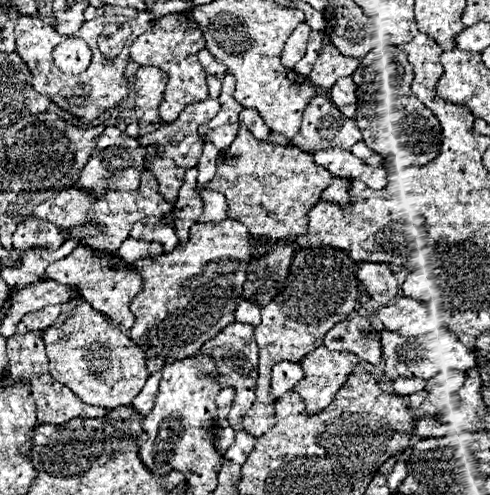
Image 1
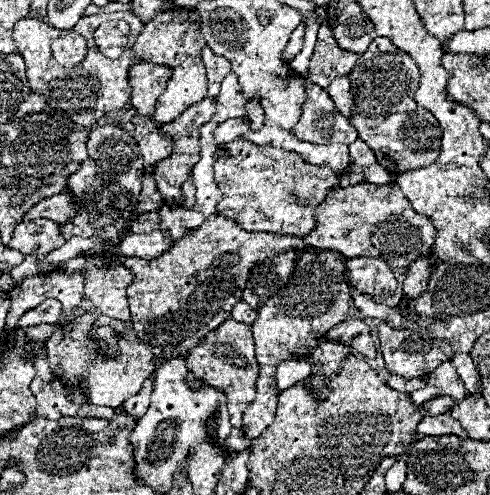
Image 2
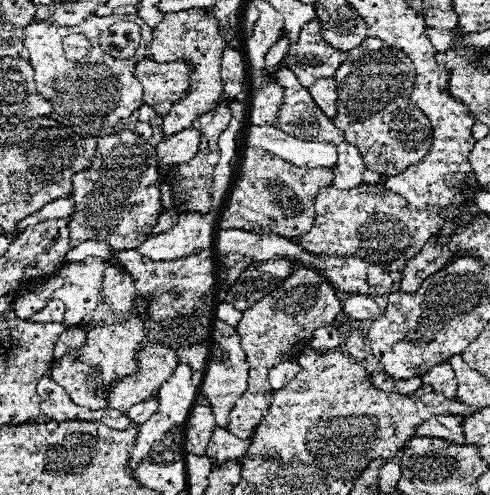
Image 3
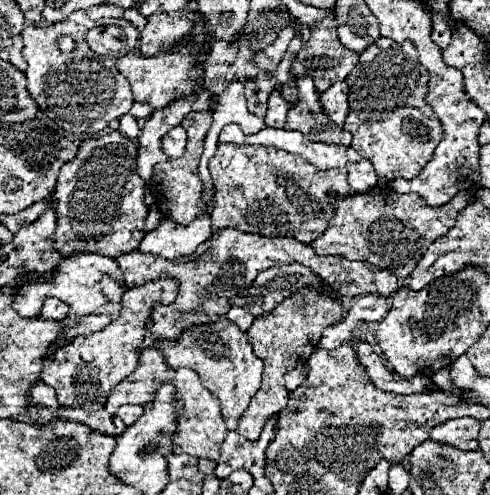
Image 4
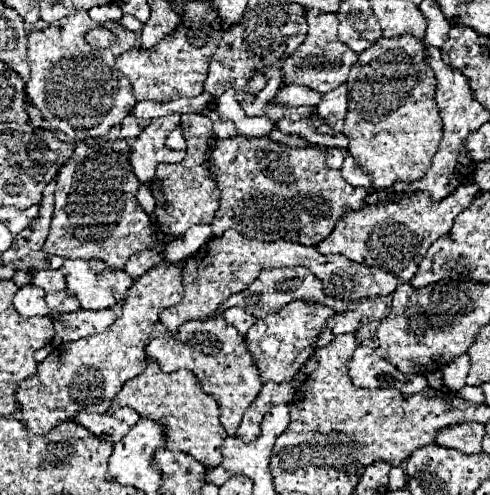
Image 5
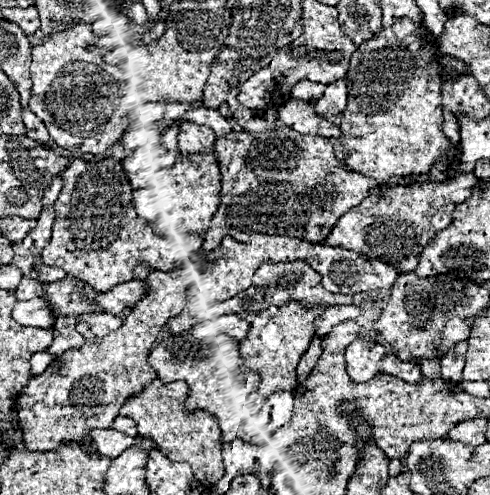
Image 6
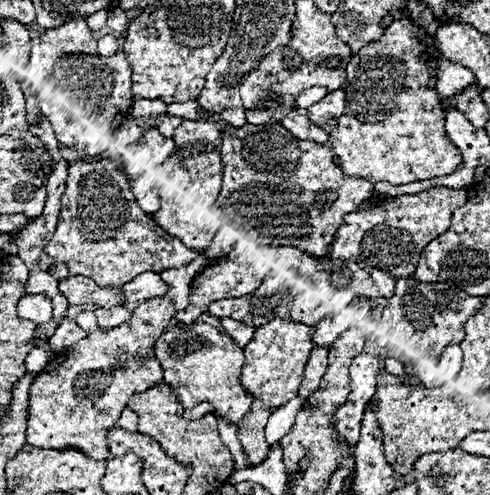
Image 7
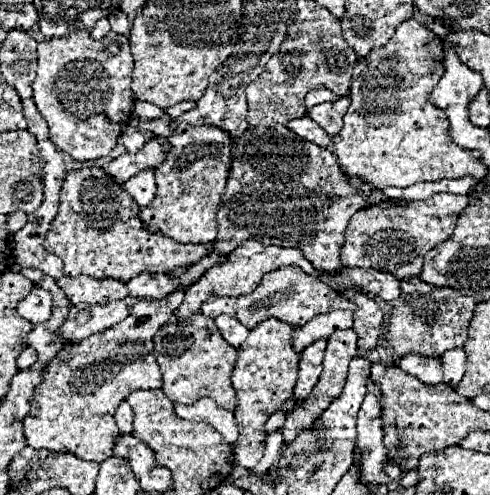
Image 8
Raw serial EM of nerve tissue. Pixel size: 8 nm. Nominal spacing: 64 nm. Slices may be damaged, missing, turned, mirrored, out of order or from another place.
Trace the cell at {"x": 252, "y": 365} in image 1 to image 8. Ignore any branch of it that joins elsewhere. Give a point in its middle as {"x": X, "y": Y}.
{"x": 196, "y": 363}

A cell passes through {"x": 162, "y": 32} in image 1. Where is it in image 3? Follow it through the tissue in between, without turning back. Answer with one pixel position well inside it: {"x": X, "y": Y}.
{"x": 193, "y": 35}

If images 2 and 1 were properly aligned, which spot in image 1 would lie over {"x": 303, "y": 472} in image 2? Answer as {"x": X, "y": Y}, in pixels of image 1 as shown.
{"x": 304, "y": 476}

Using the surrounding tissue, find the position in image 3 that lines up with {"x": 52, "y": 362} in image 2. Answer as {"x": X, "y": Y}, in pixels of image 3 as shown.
{"x": 58, "y": 363}

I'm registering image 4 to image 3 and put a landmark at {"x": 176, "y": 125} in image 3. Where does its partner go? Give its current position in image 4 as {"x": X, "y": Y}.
{"x": 161, "y": 123}

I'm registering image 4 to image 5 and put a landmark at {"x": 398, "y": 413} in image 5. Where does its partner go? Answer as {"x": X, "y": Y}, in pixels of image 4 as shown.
{"x": 398, "y": 413}

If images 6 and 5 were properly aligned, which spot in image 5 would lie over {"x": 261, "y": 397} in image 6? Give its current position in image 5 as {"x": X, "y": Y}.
{"x": 262, "y": 406}

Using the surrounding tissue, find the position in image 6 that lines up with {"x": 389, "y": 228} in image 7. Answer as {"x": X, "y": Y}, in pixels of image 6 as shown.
{"x": 393, "y": 222}

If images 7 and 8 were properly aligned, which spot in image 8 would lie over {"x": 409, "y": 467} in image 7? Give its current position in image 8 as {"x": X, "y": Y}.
{"x": 405, "y": 464}

